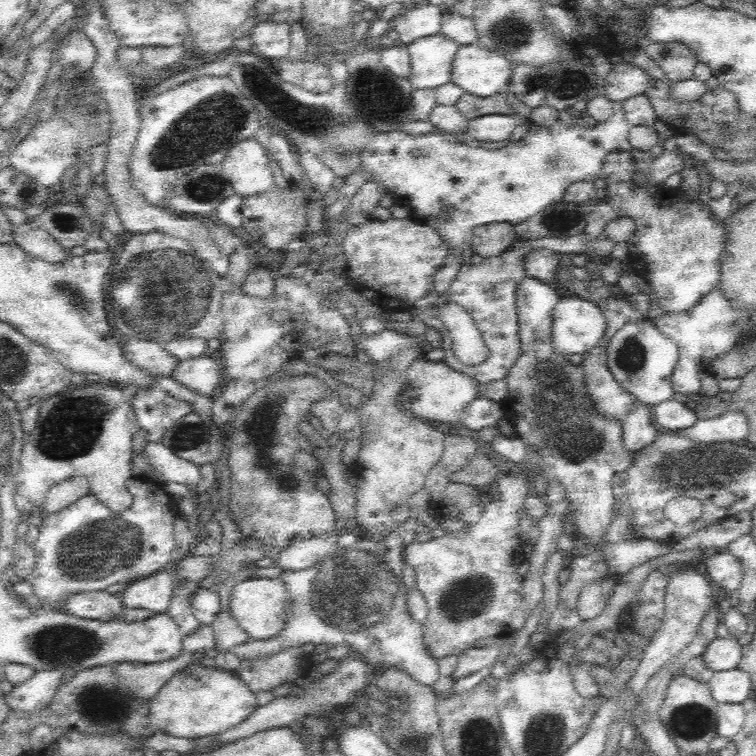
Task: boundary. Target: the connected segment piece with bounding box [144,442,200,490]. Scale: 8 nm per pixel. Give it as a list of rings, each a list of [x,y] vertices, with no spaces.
[[[148,442],[144,454],[148,456],[154,472],[164,478],[164,484],[180,482],[194,490],[194,486],[200,482],[200,466],[176,456],[168,446]]]

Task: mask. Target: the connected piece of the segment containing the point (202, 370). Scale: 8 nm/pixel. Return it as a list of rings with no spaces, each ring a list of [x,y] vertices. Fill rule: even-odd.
[[[208,356],[190,358],[184,362],[178,362],[172,378],[180,382],[182,386],[186,386],[188,390],[192,390],[194,394],[208,398],[212,396],[216,386],[222,384],[224,366],[220,366],[218,360],[208,358]]]

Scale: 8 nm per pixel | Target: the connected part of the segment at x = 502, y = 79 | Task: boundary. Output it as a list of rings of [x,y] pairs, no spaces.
[[[478,44],[460,46],[452,60],[452,84],[460,86],[466,94],[492,98],[492,94],[506,90],[512,68],[514,64],[500,52]]]

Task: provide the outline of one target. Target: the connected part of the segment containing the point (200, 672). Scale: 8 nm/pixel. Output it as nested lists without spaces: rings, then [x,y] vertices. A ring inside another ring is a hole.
[[[198,662],[174,674],[162,690],[148,700],[150,724],[158,730],[168,732],[176,738],[202,738],[202,736],[220,736],[228,728],[250,718],[260,706],[256,706],[256,694],[246,682],[238,676],[232,676],[226,670],[206,668]]]

